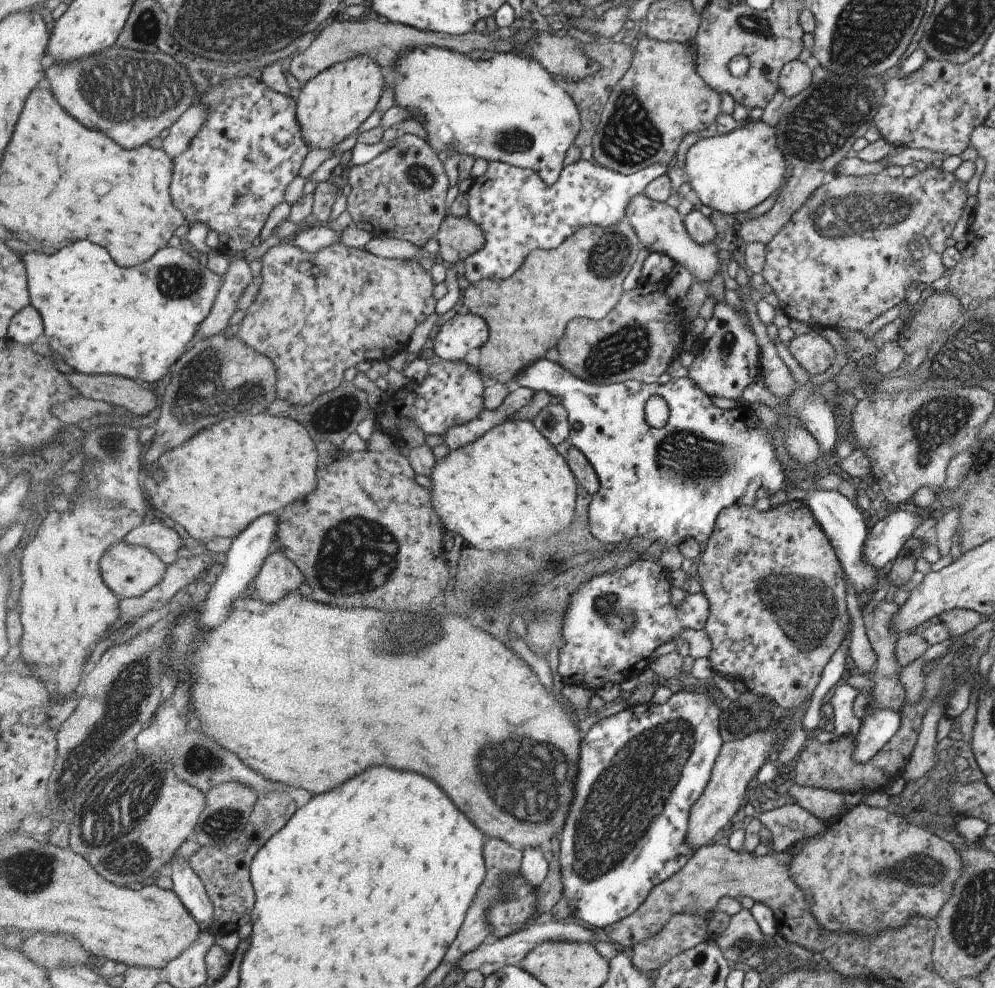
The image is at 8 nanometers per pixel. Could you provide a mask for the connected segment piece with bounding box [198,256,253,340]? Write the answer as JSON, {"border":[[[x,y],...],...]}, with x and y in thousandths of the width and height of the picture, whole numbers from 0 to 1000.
{"border":[[[230,260],[230,267],[231,270],[224,282],[223,293],[219,304],[216,304],[212,319],[204,324],[203,332],[200,332],[199,342],[202,344],[218,340],[224,332],[231,329],[232,322],[240,315],[238,306],[246,298],[248,289],[254,285],[254,275],[246,261]]]}

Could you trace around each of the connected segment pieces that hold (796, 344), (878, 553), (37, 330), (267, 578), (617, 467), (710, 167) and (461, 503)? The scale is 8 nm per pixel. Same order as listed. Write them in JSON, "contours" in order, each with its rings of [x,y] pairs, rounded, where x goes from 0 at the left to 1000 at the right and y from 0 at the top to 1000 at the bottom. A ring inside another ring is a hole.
{"contours":[[[[820,333],[795,342],[791,351],[793,358],[813,381],[827,379],[839,364],[835,348],[825,341]]],[[[910,512],[895,522],[874,525],[875,537],[865,552],[866,567],[880,578],[887,575],[904,559],[922,530],[930,525],[926,518],[921,513]]],[[[32,308],[21,314],[11,324],[8,343],[12,346],[29,350],[44,341],[43,321]]],[[[275,553],[256,587],[257,603],[275,610],[298,598],[307,587],[308,583],[288,565],[283,555]]],[[[542,364],[538,368],[534,368],[532,372],[518,387],[518,391],[523,393],[534,393],[538,396],[548,396],[552,399],[556,399],[558,403],[564,404],[564,410],[570,415],[570,419],[573,423],[573,429],[575,435],[573,436],[573,445],[576,451],[582,453],[588,459],[588,462],[597,471],[598,476],[601,478],[603,493],[600,499],[595,501],[595,505],[591,514],[591,521],[594,528],[594,539],[604,550],[614,554],[615,551],[620,551],[624,547],[632,547],[638,545],[642,540],[649,540],[646,545],[650,545],[656,549],[662,548],[664,559],[669,557],[670,559],[679,559],[680,553],[684,549],[690,549],[694,545],[698,547],[708,547],[708,553],[711,554],[715,543],[719,538],[719,524],[721,520],[729,514],[729,512],[749,512],[749,514],[755,514],[759,506],[763,504],[773,504],[773,500],[778,500],[783,495],[790,495],[791,482],[789,482],[789,476],[785,468],[782,466],[781,453],[779,453],[779,447],[775,444],[769,435],[765,435],[758,431],[758,425],[755,422],[750,422],[751,414],[747,412],[741,412],[737,415],[724,415],[719,412],[719,409],[715,409],[715,405],[710,398],[693,383],[680,383],[673,384],[669,389],[650,388],[643,387],[642,385],[630,385],[629,387],[620,387],[613,389],[598,389],[597,386],[586,385],[585,382],[578,381],[576,377],[572,377],[568,370],[561,368],[561,366],[554,366],[552,364]],[[654,401],[666,401],[674,413],[674,422],[672,423],[672,429],[668,433],[660,434],[650,429],[648,420],[648,409]]],[[[751,120],[733,136],[701,143],[689,156],[686,172],[705,205],[731,219],[750,216],[786,189],[791,179],[791,162],[783,152],[778,130]]],[[[529,424],[508,426],[469,451],[452,456],[448,463],[440,467],[431,485],[434,489],[435,512],[437,518],[443,523],[447,536],[454,536],[458,543],[465,545],[467,552],[473,552],[484,558],[512,558],[518,555],[533,555],[534,553],[543,553],[548,547],[553,547],[556,541],[568,536],[574,530],[578,510],[580,510],[580,500],[584,494],[569,463],[561,456],[558,450],[554,449],[554,446],[548,441],[548,438],[543,436],[538,427]]]]}

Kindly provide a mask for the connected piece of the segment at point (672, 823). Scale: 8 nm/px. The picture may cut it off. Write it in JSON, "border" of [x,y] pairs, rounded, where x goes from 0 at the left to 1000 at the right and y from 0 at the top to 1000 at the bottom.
{"border":[[[684,697],[679,701],[674,703],[674,706],[670,709],[670,711],[662,712],[662,713],[645,713],[645,714],[636,714],[635,716],[630,716],[625,718],[619,723],[615,723],[611,726],[605,727],[603,730],[596,733],[592,739],[586,744],[585,749],[585,760],[583,761],[582,766],[582,783],[580,788],[580,794],[577,798],[577,807],[573,817],[571,818],[571,825],[569,826],[568,834],[565,838],[565,844],[563,848],[563,864],[562,869],[559,872],[562,872],[565,879],[566,884],[566,893],[567,893],[567,907],[571,909],[572,919],[576,925],[576,931],[580,933],[588,933],[598,939],[608,940],[610,937],[614,937],[618,933],[622,931],[626,931],[630,927],[636,925],[649,911],[652,909],[654,902],[661,896],[666,895],[671,889],[674,889],[677,885],[680,885],[683,881],[688,879],[688,876],[693,871],[695,866],[698,866],[698,863],[702,861],[698,857],[695,857],[695,854],[692,850],[692,842],[693,842],[693,826],[695,823],[695,818],[698,813],[707,806],[707,803],[710,800],[710,796],[714,793],[714,787],[716,786],[716,781],[718,780],[719,775],[719,750],[726,751],[723,740],[722,740],[722,733],[723,733],[723,722],[724,718],[719,714],[719,709],[713,701],[701,701],[694,698]]]}

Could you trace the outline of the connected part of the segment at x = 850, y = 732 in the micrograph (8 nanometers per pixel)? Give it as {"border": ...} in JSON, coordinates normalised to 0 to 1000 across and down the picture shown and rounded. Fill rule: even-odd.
{"border":[[[841,693],[833,713],[836,717],[837,742],[842,746],[853,746],[858,748],[862,742],[864,728],[857,725],[855,717],[857,717],[857,706],[861,703],[853,693]]]}

